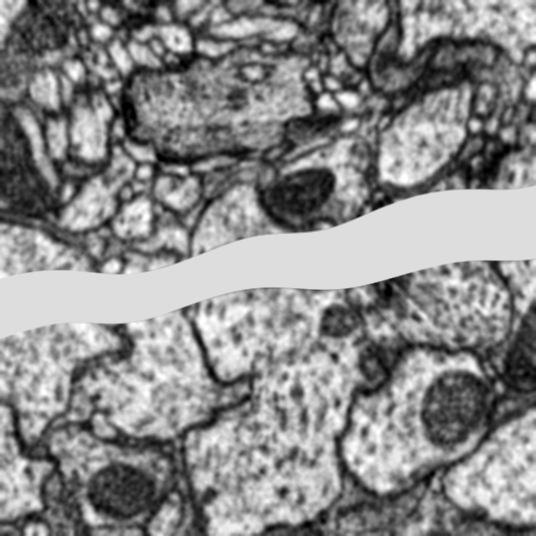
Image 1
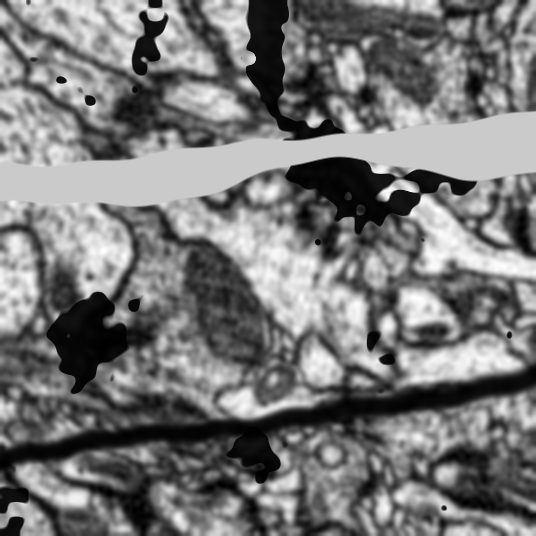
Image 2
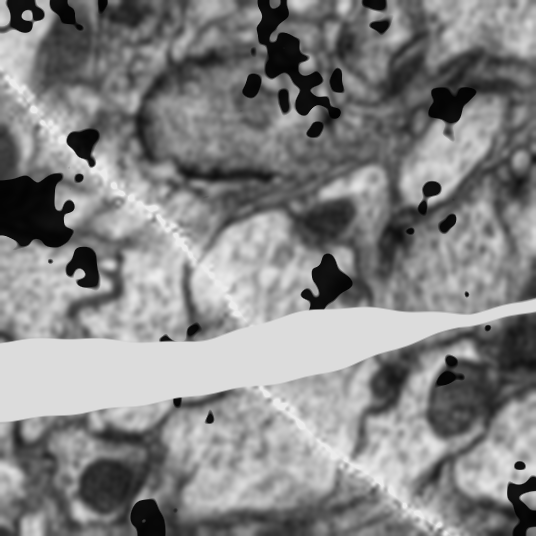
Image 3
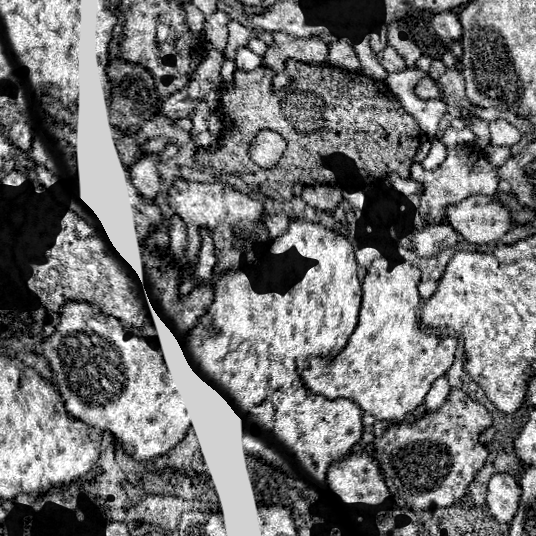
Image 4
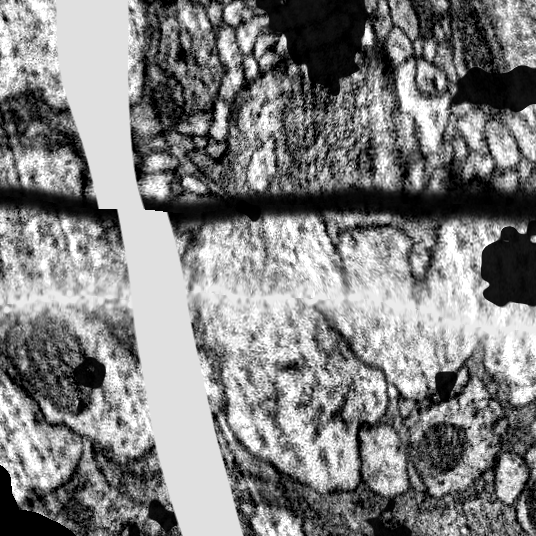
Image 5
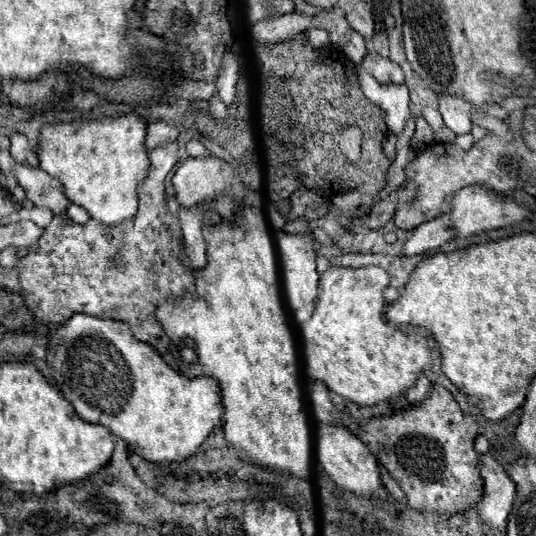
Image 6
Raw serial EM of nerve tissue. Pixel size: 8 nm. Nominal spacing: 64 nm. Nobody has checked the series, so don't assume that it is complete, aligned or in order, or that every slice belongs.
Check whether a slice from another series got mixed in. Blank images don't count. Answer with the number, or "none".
2

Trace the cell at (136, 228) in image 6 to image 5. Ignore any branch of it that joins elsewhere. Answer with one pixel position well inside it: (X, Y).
(65, 250)

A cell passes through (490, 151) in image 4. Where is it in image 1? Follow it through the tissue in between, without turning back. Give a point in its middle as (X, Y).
(55, 135)

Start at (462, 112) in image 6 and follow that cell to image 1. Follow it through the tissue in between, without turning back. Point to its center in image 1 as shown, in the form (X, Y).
(45, 90)

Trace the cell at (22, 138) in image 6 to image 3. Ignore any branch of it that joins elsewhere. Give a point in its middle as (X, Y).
(519, 115)

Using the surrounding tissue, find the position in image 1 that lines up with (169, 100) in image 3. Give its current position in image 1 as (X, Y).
(148, 87)

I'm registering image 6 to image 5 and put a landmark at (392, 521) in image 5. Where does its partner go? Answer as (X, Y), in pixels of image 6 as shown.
(366, 520)

